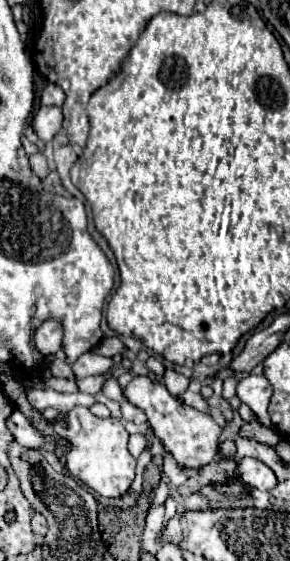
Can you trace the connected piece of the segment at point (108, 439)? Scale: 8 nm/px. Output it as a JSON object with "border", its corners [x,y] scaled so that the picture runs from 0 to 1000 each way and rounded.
{"border":[[[252,725],[217,750],[183,754],[203,783],[231,786],[231,840],[348,886],[417,886],[466,854],[472,818],[438,800],[445,772],[410,747],[334,747],[300,725]]]}

